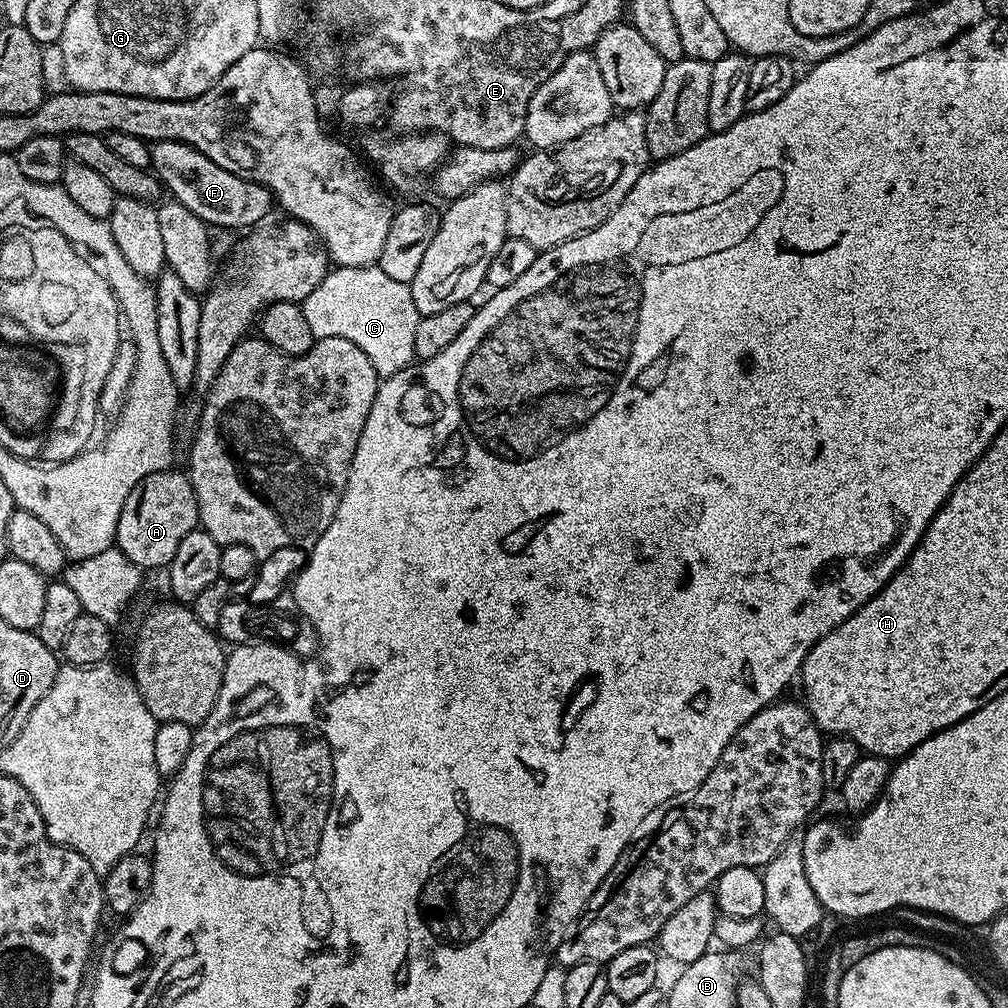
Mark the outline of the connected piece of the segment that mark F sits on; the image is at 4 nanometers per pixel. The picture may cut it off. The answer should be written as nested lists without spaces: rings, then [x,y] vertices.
[[[158,140],[149,147],[148,153],[151,171],[166,189],[167,195],[213,229],[248,230],[269,219],[268,207],[273,207],[274,204],[269,188],[263,188],[246,178],[238,178],[238,174],[230,174],[230,170],[222,170],[218,162],[210,162],[206,154],[202,154],[192,145],[180,140]]]

